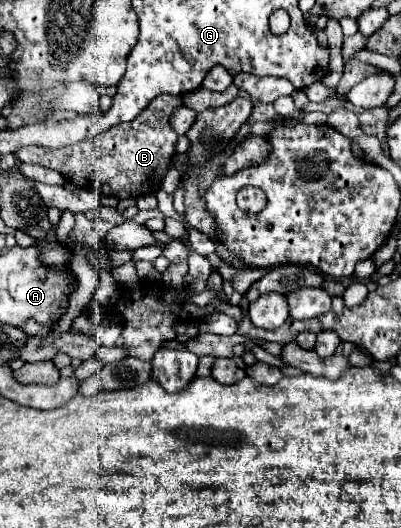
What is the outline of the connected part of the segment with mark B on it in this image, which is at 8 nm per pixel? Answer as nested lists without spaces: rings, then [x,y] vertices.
[[[162,95],[142,109],[142,113],[128,123],[112,125],[96,137],[86,137],[68,147],[50,149],[40,145],[20,147],[16,159],[22,163],[38,163],[64,175],[64,179],[76,187],[92,189],[108,197],[130,199],[152,195],[160,189],[162,179],[170,171],[176,157],[176,131],[170,125],[170,117],[182,107],[182,97]]]

